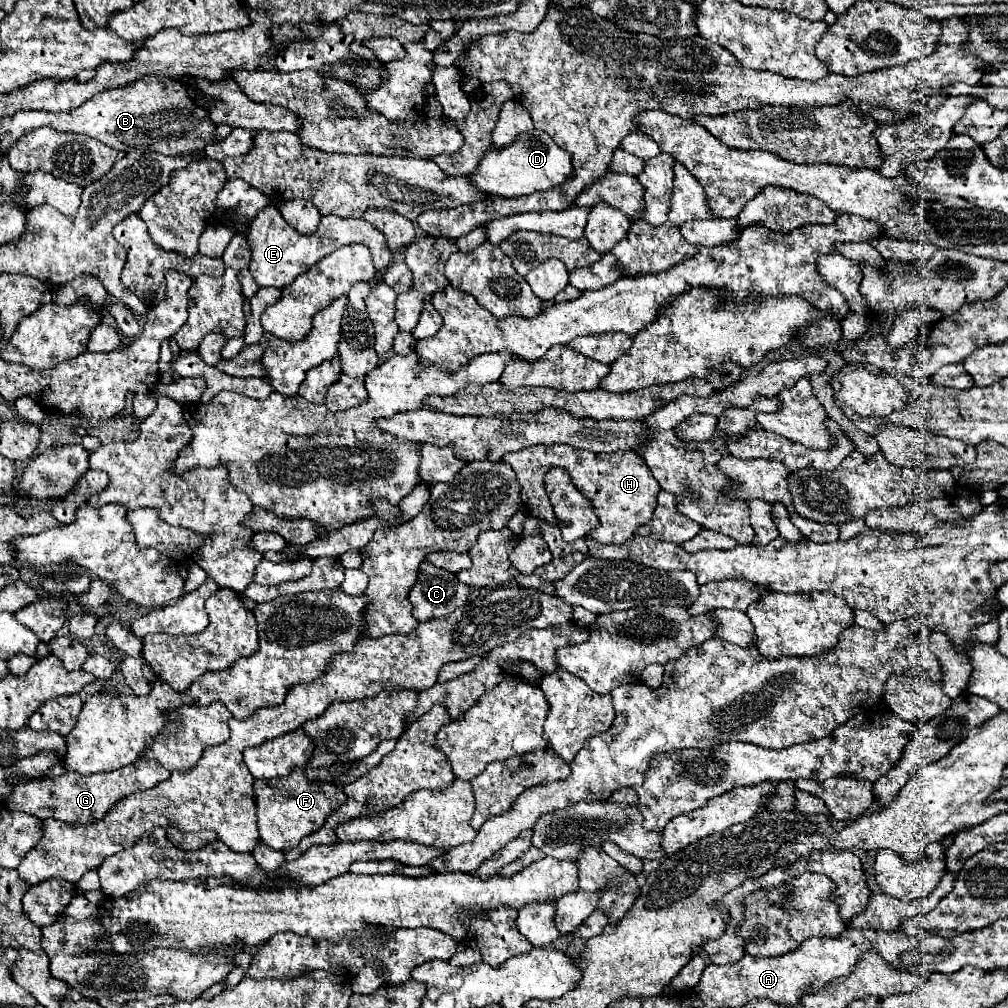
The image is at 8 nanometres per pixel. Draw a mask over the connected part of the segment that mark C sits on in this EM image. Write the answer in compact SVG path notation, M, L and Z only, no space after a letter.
M422 562L418 570L418 580L414 588L410 588L408 600L414 606L414 618L418 622L428 622L432 618L448 616L456 608L464 606L468 594L468 586L462 584L456 574L450 574L430 562Z

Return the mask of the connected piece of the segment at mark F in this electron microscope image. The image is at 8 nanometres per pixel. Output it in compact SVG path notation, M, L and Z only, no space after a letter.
M302 766L294 768L294 772L282 778L254 780L252 786L256 796L260 840L282 852L298 846L298 840L302 840L304 836L318 832L318 828L326 824L326 816L330 816L330 812L336 812L346 802L342 788L338 788L336 784L306 780L306 770Z

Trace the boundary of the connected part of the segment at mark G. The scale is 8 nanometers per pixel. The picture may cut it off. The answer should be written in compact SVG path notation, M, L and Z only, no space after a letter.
M136 760L126 768L118 768L114 772L102 772L94 776L78 776L78 772L66 772L56 778L42 778L32 782L20 782L14 786L10 800L6 800L8 810L20 810L26 814L34 814L40 820L56 818L70 824L92 824L100 820L120 798L136 792L154 788L158 782L170 778L170 772L162 768L154 760Z

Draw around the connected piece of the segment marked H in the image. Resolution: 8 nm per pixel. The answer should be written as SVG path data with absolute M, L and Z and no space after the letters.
M540 444L534 448L526 448L522 452L508 452L502 458L502 462L514 468L520 484L520 498L526 510L552 524L556 524L556 520L552 506L546 498L546 490L542 488L542 478L554 466L566 468L578 490L594 504L600 524L598 528L588 532L588 536L602 544L622 544L630 540L638 526L650 522L650 516L656 508L656 496L660 492L660 484L654 480L650 468L646 468L646 462L636 452L618 450L612 454L594 454L588 450L574 450L572 446L562 446L562 444L552 444L552 446Z

